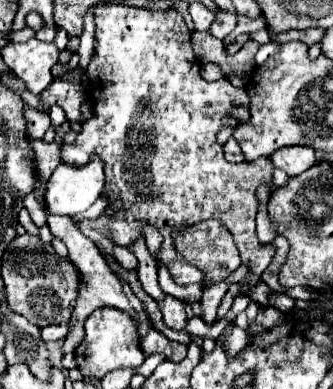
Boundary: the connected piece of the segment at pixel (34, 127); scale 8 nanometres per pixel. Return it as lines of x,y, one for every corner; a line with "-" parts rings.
26,106
26,120
28,120
28,132
34,136
34,139
42,140
44,132
52,126
50,124
50,116
46,112
38,112

